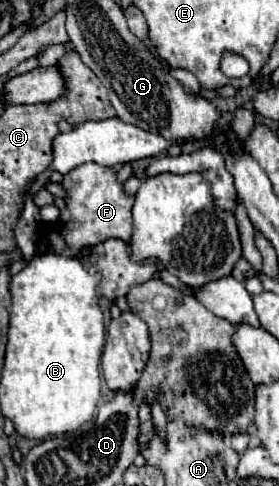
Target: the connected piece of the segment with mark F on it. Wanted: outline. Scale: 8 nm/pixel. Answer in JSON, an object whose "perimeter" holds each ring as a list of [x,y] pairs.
{"perimeter":[[[81,164],[71,170],[71,174],[65,174],[63,188],[69,194],[67,208],[61,212],[61,222],[65,228],[57,228],[57,232],[51,232],[47,240],[37,246],[37,250],[51,248],[55,254],[79,256],[83,246],[97,246],[107,238],[121,238],[125,242],[131,240],[133,196],[125,194],[123,186],[117,184],[115,172],[111,168],[99,164]]]}

